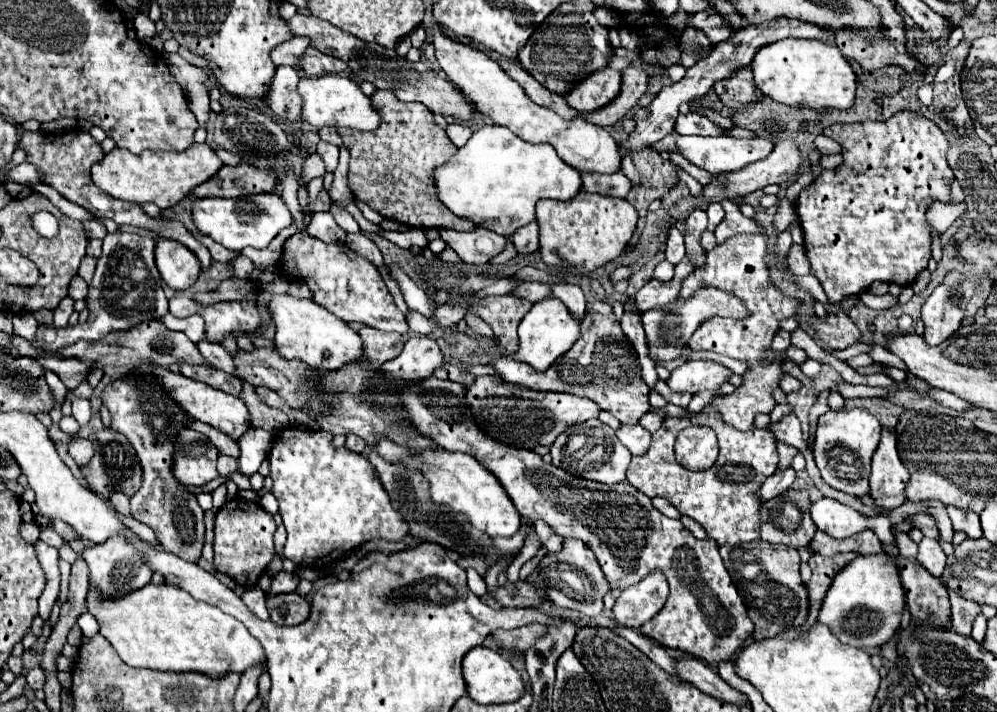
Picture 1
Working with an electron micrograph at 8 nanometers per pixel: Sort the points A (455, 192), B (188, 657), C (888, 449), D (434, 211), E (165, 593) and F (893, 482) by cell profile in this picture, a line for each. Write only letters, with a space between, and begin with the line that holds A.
A
B E
C F
D

